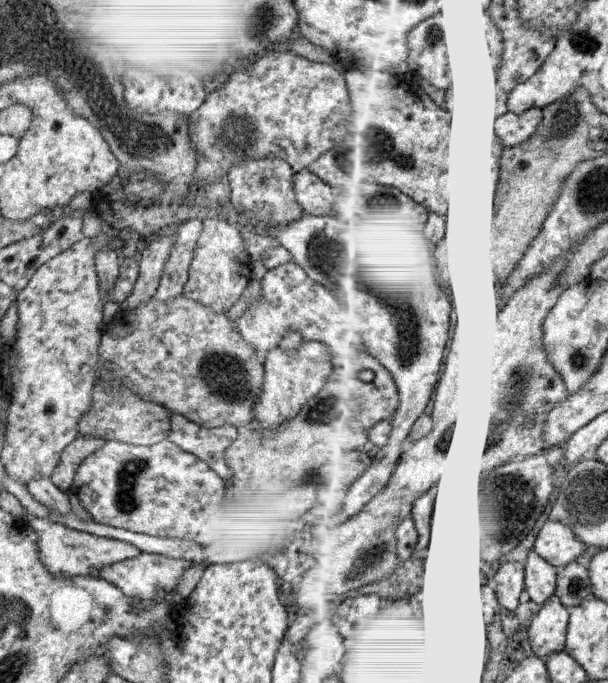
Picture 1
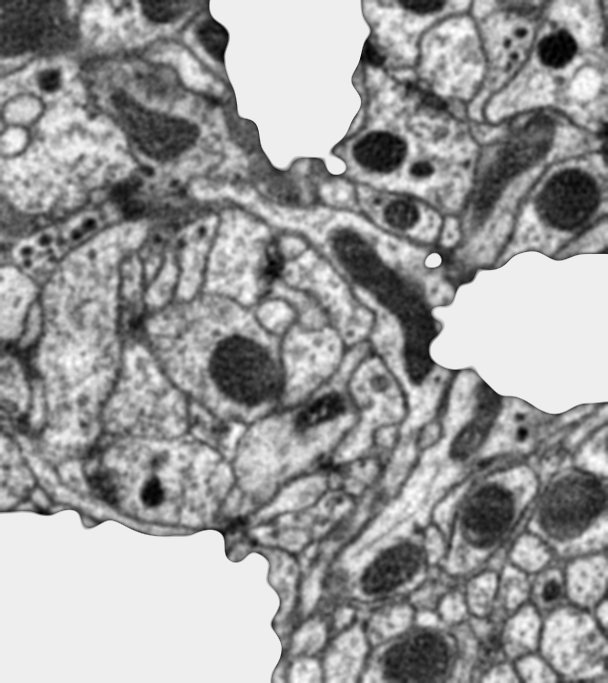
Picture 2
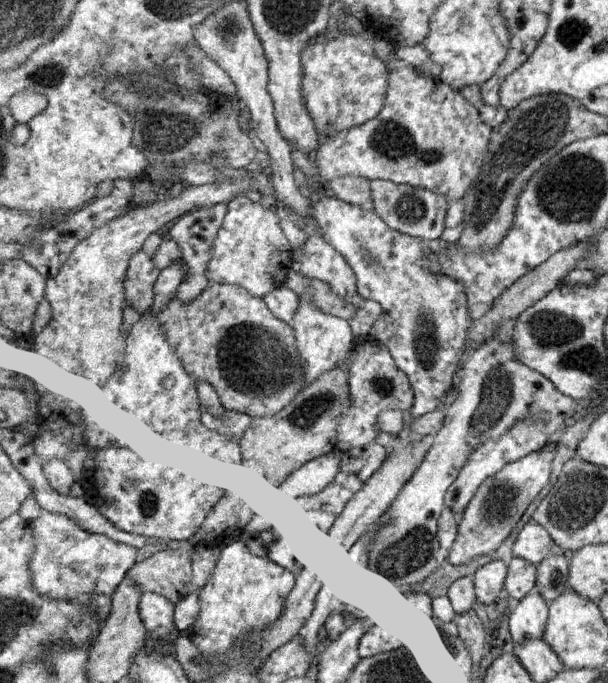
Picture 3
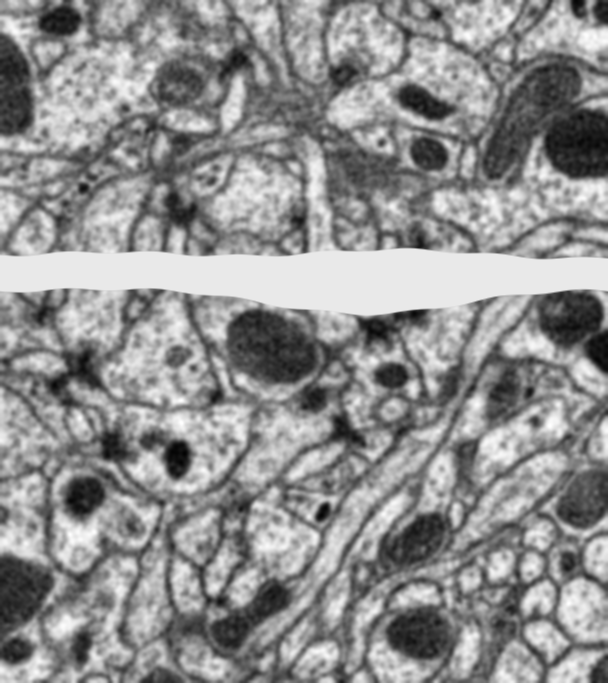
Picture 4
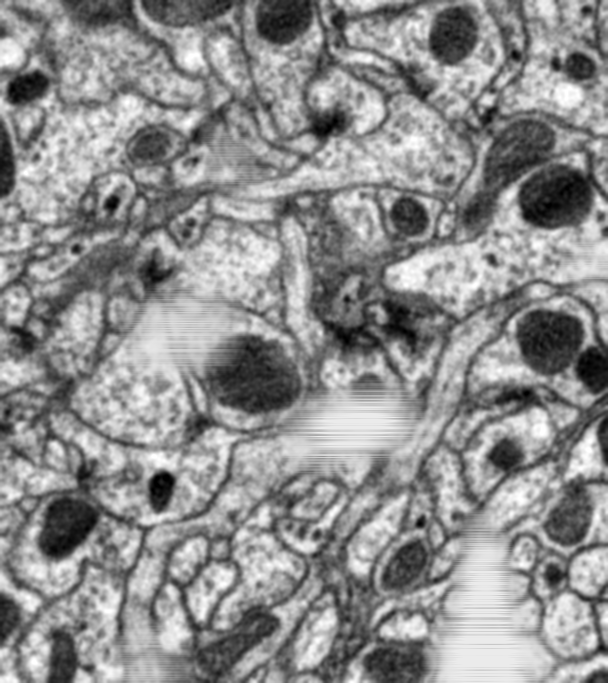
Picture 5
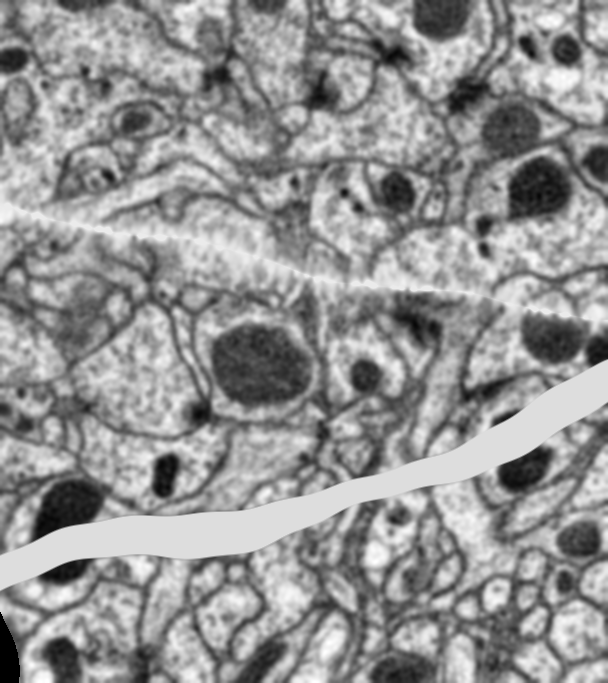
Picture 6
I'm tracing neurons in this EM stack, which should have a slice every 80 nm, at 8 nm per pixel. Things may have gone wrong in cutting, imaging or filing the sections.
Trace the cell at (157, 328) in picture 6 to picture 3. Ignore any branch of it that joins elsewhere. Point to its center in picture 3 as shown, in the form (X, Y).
(154, 392)

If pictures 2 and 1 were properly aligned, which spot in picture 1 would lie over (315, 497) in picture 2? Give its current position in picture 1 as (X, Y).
(303, 505)

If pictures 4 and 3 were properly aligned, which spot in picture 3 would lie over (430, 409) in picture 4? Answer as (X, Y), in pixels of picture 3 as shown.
(420, 416)

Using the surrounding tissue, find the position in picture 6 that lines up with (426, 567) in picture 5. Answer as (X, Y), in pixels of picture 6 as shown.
(436, 576)

